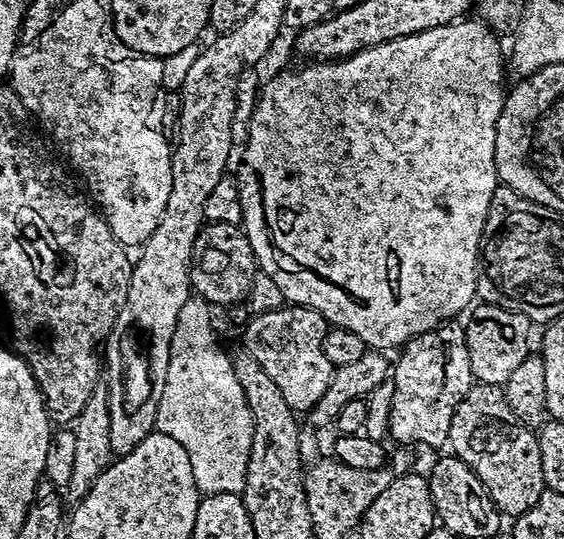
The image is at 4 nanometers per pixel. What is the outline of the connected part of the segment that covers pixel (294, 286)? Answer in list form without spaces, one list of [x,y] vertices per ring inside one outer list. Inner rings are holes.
[[[465,17],[455,23],[447,23],[441,27],[426,29],[422,33],[399,35],[396,39],[380,43],[376,47],[368,47],[365,51],[359,51],[357,55],[348,56],[347,59],[309,62],[307,65],[304,65],[308,67],[302,68],[301,71],[284,71],[281,75],[274,76],[261,91],[258,91],[256,106],[252,108],[252,121],[248,126],[248,141],[242,147],[244,156],[240,159],[240,168],[234,172],[234,178],[240,190],[240,200],[242,201],[242,226],[256,254],[259,270],[265,271],[270,277],[274,277],[274,285],[278,285],[278,289],[282,289],[285,300],[289,304],[297,307],[313,307],[318,313],[322,313],[322,317],[328,320],[331,326],[345,327],[354,333],[358,333],[358,337],[362,337],[364,344],[372,349],[388,349],[384,347],[403,348],[404,344],[409,343],[415,335],[432,331],[435,327],[455,320],[457,318],[456,314],[459,311],[466,310],[465,312],[467,312],[473,306],[472,299],[475,300],[477,298],[476,277],[478,268],[482,263],[484,222],[488,216],[490,201],[494,197],[498,186],[494,141],[496,140],[498,117],[504,108],[504,97],[506,94],[506,86],[504,87],[506,63],[505,60],[504,63],[500,60],[500,43],[496,39],[499,39],[497,32],[493,31],[487,23],[476,17]]]

